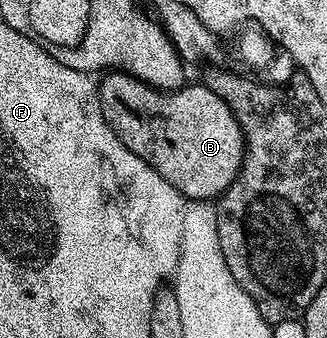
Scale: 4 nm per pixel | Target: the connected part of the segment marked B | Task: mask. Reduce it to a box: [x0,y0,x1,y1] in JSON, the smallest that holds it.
[99,71,244,202]

